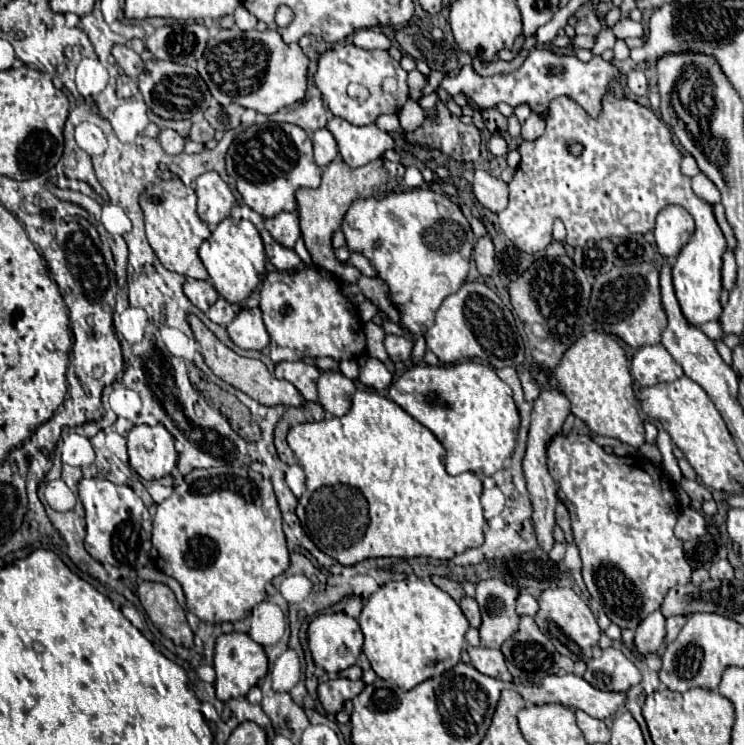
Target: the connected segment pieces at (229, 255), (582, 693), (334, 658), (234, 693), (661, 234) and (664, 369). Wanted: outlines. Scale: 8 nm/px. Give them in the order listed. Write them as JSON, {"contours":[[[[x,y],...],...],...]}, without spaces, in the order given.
{"contours":[[[[225,218],[221,224],[217,224],[211,238],[213,240],[203,242],[199,256],[211,276],[211,284],[215,286],[215,290],[231,304],[239,304],[257,288],[257,284],[265,276],[267,256],[263,240],[253,222],[235,220],[235,218]]],[[[565,674],[565,676],[547,676],[543,680],[543,686],[523,686],[523,684],[511,684],[511,688],[515,688],[525,700],[535,702],[535,704],[547,704],[547,702],[555,702],[555,704],[563,704],[569,708],[581,708],[583,712],[587,712],[589,716],[597,718],[597,720],[605,720],[615,716],[615,712],[625,706],[627,696],[623,692],[603,692],[599,688],[593,688],[585,678],[575,676],[575,674]]],[[[339,612],[339,614],[321,614],[309,624],[309,648],[317,666],[327,672],[343,672],[357,664],[363,646],[363,632],[355,618]]],[[[243,632],[223,634],[215,642],[215,672],[217,672],[215,690],[217,690],[219,700],[227,702],[231,698],[245,696],[267,674],[265,650],[261,644],[251,640],[249,634],[243,634]]],[[[681,206],[663,208],[655,224],[655,244],[661,256],[673,260],[693,234],[693,218]]],[[[643,346],[631,360],[631,374],[639,388],[647,388],[667,378],[681,378],[683,368],[671,358],[671,354],[661,346]]]]}

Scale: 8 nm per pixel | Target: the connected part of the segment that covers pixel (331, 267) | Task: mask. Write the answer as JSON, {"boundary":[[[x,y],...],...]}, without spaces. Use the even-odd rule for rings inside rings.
{"boundary":[[[339,156],[331,164],[323,168],[323,180],[319,188],[299,188],[295,198],[299,204],[299,220],[301,220],[301,232],[305,246],[311,254],[311,260],[315,266],[329,270],[331,274],[339,276],[343,282],[355,284],[361,278],[361,272],[347,264],[347,262],[337,262],[335,248],[333,248],[333,232],[341,230],[345,212],[351,208],[351,204],[359,198],[369,198],[369,196],[387,196],[389,192],[395,192],[403,184],[403,174],[405,168],[399,162],[389,162],[389,160],[373,160],[361,168],[349,168]]]}

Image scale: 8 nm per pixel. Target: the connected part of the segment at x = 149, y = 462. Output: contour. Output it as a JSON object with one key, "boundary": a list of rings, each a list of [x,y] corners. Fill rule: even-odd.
{"boundary":[[[163,424],[133,426],[127,434],[129,464],[143,480],[159,480],[177,466],[173,436]]]}

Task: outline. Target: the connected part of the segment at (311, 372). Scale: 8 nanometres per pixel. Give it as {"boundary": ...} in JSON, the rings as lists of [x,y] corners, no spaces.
{"boundary":[[[279,362],[275,366],[275,376],[291,382],[307,402],[317,402],[317,378],[321,376],[319,368],[305,362]]]}

